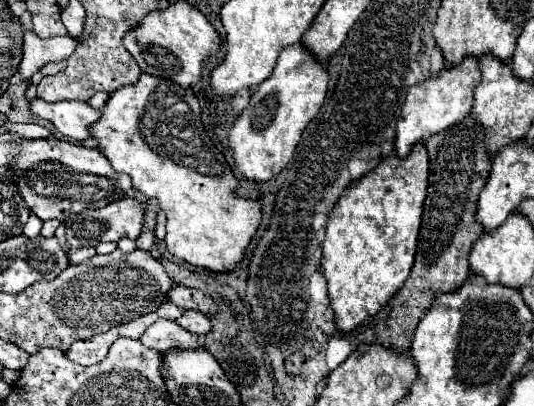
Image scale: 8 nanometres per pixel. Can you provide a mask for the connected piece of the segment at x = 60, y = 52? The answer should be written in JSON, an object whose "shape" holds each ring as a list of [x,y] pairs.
{"shape":[[[25,30],[23,36],[23,60],[21,60],[21,74],[29,80],[43,64],[47,62],[61,62],[73,54],[75,40],[71,36],[61,38],[39,38],[33,32]]]}

